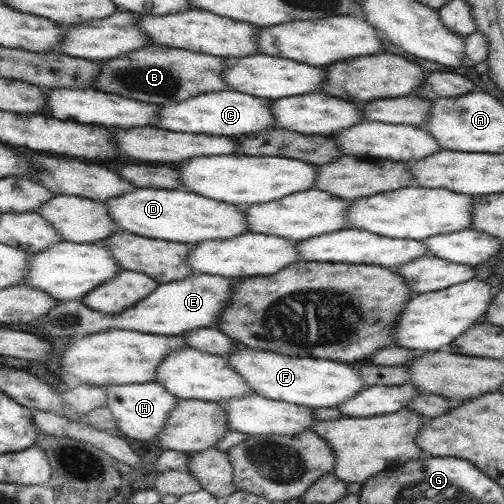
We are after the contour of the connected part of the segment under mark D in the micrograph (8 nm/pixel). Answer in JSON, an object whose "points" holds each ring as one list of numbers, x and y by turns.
{"points":[[136,187,121,197,109,199,105,204,123,231,143,238,192,246,201,241,225,240,249,232,248,215,242,211,242,207,217,202,216,199,205,198,204,195,193,194,182,188]]}

